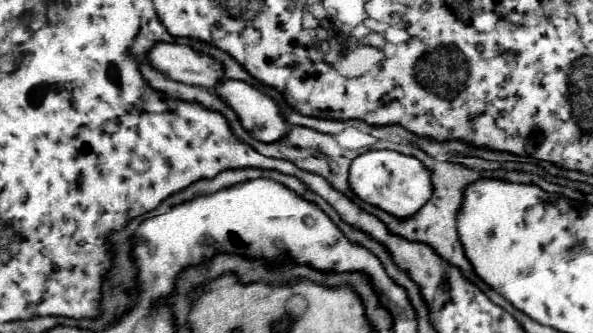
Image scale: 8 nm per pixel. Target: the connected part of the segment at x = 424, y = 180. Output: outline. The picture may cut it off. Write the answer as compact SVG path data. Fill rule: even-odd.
M368 150L354 158L350 166L350 186L366 202L392 212L394 216L414 216L432 194L432 172L414 156L394 150Z

